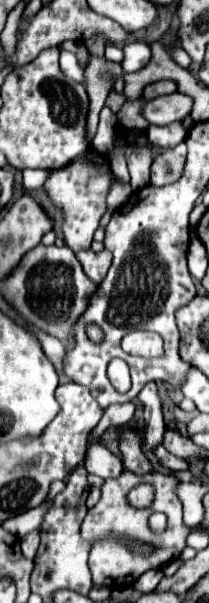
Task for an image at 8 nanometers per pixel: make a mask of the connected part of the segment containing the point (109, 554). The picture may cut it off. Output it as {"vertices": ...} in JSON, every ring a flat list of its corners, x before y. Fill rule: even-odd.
{"vertices":[[121,473,117,479,107,479,105,485,101,487,101,499,99,503,89,509,83,525,81,525,81,537,85,541,97,541,93,543,89,551,89,569,93,575,93,585,103,585,103,587,125,587,133,585,137,577,141,577,149,569,161,569,165,563,177,559,185,547,185,539,189,535,189,527,183,525,181,519,181,501,175,495,175,485,179,483,177,477,163,475,163,473,151,473,149,477,133,477,133,473],[149,483,155,489,153,503,145,507,143,511,133,511,131,503,127,501,127,495,133,487],[153,511,163,511,169,517,167,531,161,535,153,535,147,525,147,517],[139,541,141,545,153,547,151,553,135,553,129,543]]}

